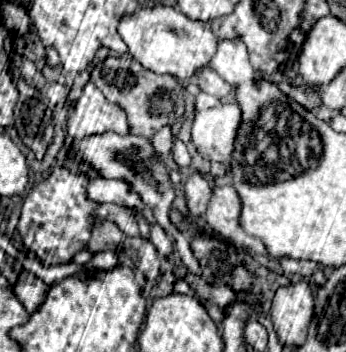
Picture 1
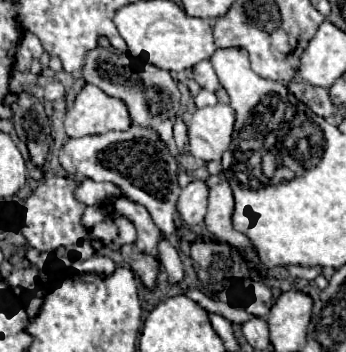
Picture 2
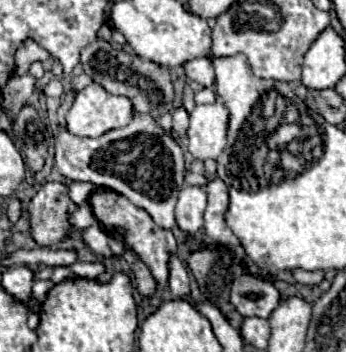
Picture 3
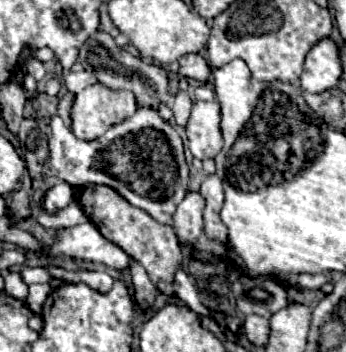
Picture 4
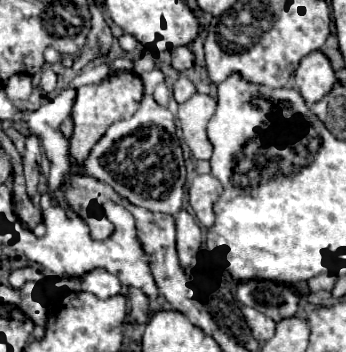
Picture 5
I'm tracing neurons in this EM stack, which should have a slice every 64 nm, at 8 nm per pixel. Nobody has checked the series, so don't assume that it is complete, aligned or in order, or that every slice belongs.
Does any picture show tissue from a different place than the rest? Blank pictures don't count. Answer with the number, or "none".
none

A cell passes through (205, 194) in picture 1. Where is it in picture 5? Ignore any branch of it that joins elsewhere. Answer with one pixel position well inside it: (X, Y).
(188, 233)

